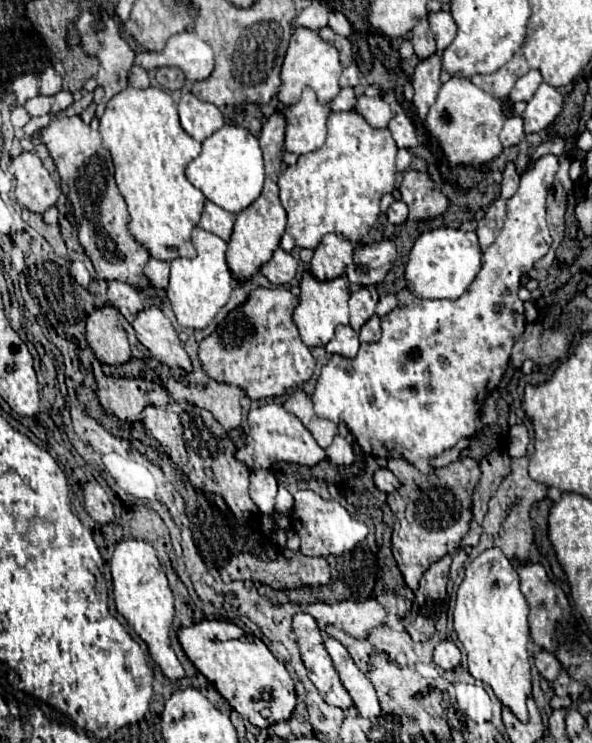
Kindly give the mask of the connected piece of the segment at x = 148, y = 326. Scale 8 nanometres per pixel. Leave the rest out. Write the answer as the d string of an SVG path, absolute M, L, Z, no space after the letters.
M148 307L132 323L138 341L164 365L168 367L180 367L186 373L192 371L190 357L182 347L182 341L178 339L170 319L158 309Z

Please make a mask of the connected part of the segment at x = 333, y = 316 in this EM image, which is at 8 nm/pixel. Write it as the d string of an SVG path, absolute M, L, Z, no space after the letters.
M308 271L304 273L300 281L300 305L294 309L294 323L298 325L302 343L310 349L324 347L336 333L338 325L348 325L348 299L350 291L342 277L336 277L332 281L316 281Z

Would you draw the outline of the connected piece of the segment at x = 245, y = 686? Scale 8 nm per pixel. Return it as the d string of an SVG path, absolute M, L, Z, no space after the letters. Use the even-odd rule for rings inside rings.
M200 621L190 627L178 629L178 641L192 661L192 665L216 687L216 691L250 723L256 727L270 727L276 721L288 719L296 705L294 681L288 675L284 663L280 663L270 649L254 635L244 633L230 621ZM270 689L274 695L272 703L260 699L260 691Z

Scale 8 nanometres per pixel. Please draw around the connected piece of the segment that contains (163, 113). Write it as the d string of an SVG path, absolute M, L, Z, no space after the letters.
M128 87L114 95L100 117L104 147L112 153L116 185L130 213L130 235L158 261L196 255L190 233L198 225L206 197L184 177L186 165L198 157L200 143L194 141L178 121L178 105L160 87Z

